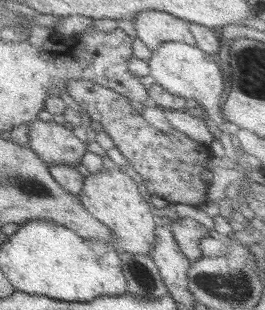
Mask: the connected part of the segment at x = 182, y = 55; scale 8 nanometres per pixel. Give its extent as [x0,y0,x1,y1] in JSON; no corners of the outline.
[147,42,232,132]

